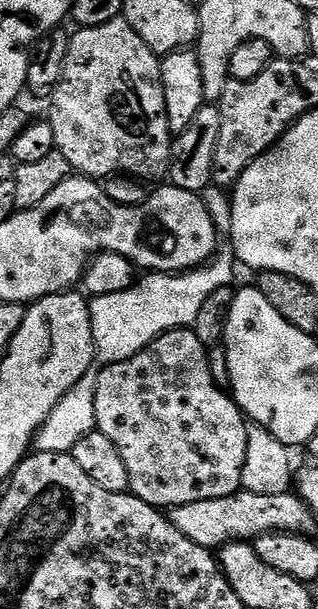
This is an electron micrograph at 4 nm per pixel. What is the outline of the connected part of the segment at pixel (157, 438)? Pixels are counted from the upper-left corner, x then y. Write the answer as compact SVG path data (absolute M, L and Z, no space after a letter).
M168 330L142 348L138 356L103 367L96 374L96 430L114 440L114 448L122 452L129 491L151 506L198 504L198 500L218 500L218 496L237 494L242 488L250 423L231 393L214 380L208 351L195 330Z

